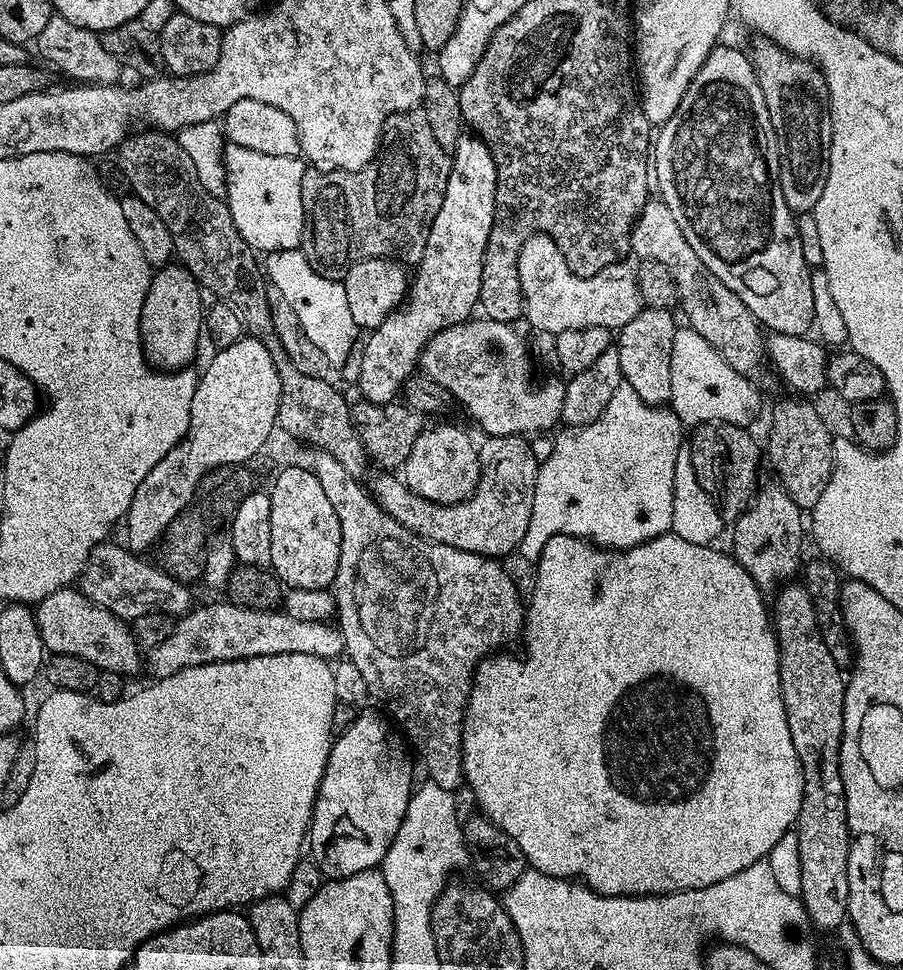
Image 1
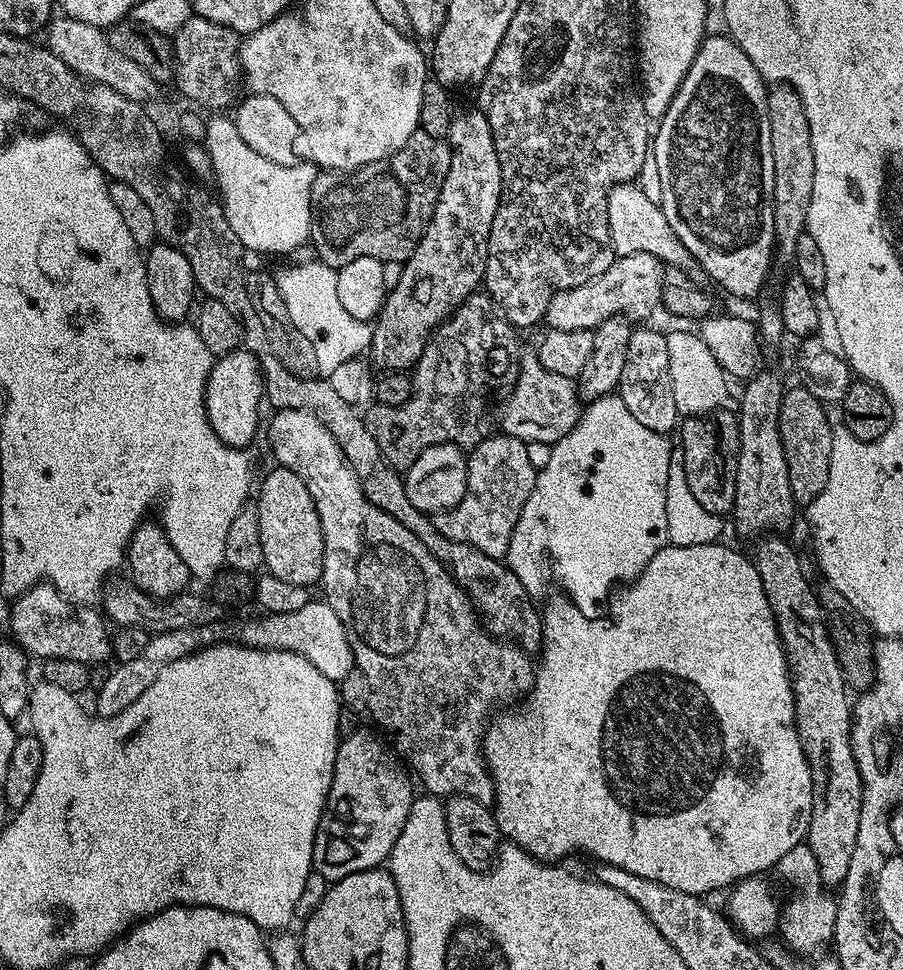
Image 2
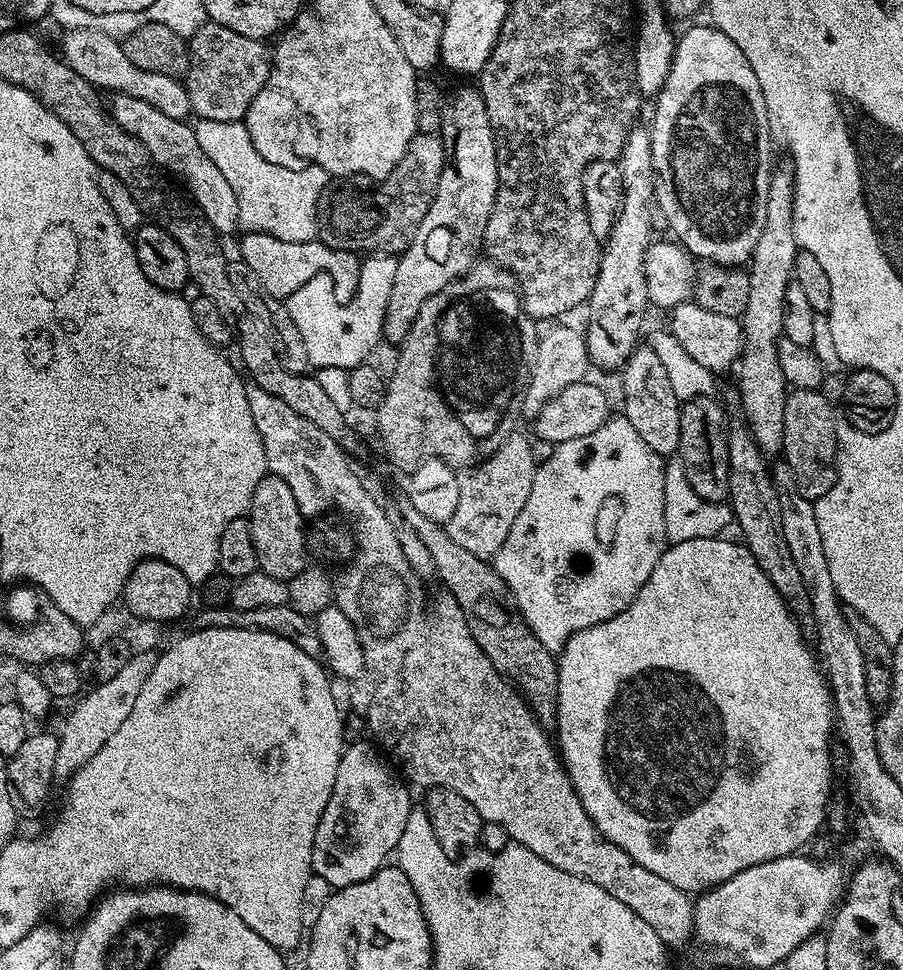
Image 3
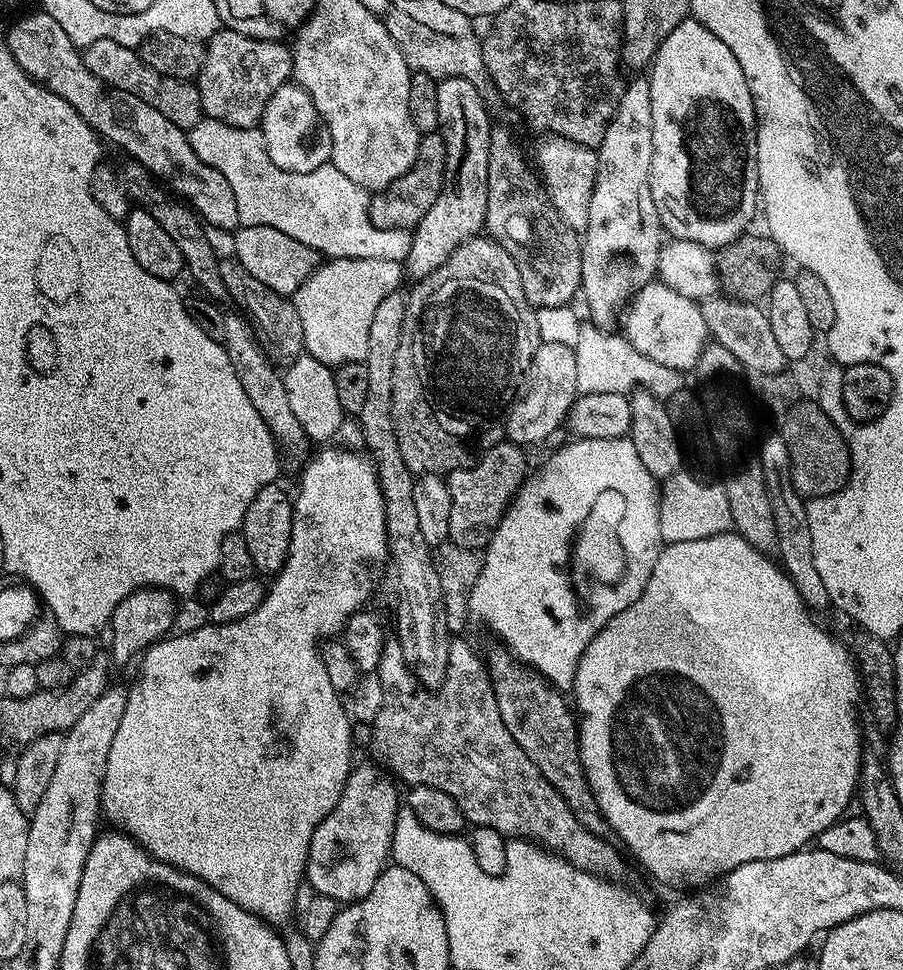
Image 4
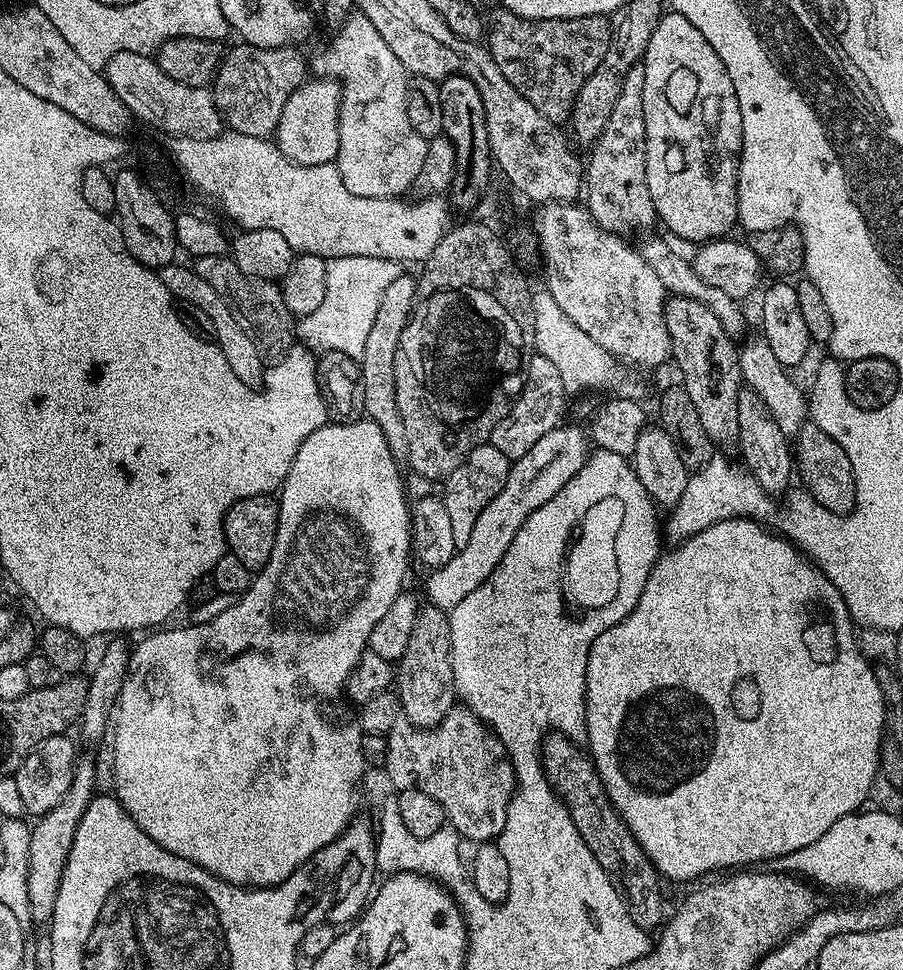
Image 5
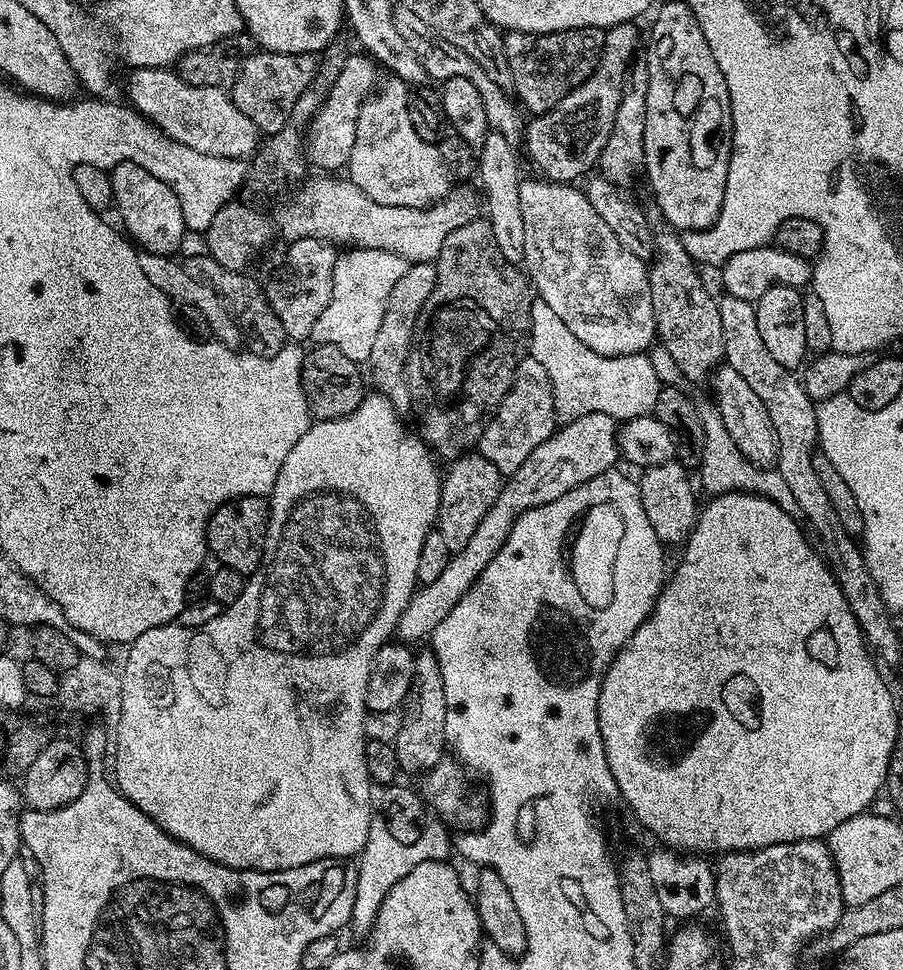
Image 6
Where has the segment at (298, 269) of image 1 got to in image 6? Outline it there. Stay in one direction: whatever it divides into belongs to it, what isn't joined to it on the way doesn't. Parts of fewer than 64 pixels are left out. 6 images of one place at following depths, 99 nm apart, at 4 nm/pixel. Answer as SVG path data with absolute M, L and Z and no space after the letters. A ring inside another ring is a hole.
M348 248L336 257L332 275L332 293L330 302L318 322L314 322L311 339L316 344L338 346L346 358L357 362L366 362L370 358L370 349L374 347L374 337L382 326L382 314L386 314L386 302L390 290L398 283L398 278L406 274L409 263L390 250L373 248Z

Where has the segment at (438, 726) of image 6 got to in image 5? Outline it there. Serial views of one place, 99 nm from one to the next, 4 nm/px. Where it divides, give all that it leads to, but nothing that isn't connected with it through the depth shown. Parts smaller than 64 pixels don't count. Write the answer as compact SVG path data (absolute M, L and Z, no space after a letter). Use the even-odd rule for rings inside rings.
M424 606L417 611L414 630L410 630L410 642L406 642L406 654L402 654L394 672L394 684L397 689L400 687L398 699L403 719L409 720L415 728L436 728L457 703L450 626L441 609Z

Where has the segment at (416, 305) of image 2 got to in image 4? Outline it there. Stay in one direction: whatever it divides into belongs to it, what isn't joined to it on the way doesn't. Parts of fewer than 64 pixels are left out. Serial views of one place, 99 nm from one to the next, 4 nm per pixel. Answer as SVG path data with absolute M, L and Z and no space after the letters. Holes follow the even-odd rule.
M446 78L438 83L438 118L442 125L448 170L444 189L438 194L434 206L426 210L426 218L412 232L412 245L406 261L406 272L415 278L428 276L462 242L481 235L488 201L488 167L490 166L490 138L494 121L488 117L485 97L466 78Z

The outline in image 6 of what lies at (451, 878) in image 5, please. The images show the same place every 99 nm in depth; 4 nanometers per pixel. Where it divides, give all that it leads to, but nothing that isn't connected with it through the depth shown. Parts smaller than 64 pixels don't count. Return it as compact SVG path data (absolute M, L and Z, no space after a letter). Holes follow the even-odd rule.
M373 815L366 846L363 847L356 862L354 910L351 911L349 920L351 932L360 935L360 938L367 937L372 931L386 894L393 888L395 882L404 878L406 874L410 874L411 870L424 861L445 860L449 857L450 838L447 831L449 832L449 829L443 821L432 820L425 825L418 842L402 843L394 837L394 834L391 834L384 816Z

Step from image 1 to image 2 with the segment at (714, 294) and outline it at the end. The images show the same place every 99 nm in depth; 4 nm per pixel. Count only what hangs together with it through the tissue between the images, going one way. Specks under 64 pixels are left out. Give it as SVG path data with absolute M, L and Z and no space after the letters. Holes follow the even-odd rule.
M628 181L615 184L607 198L608 229L611 232L612 248L616 255L632 256L636 252L654 254L660 262L669 267L691 269L695 260L667 221L664 209L640 188Z

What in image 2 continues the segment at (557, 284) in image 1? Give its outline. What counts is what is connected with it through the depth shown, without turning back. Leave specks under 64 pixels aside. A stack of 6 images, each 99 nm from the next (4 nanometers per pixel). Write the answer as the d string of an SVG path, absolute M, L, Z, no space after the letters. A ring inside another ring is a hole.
M646 252L619 257L598 278L582 286L562 288L547 297L548 309L542 316L548 319L551 330L595 330L602 322L615 316L623 316L632 322L644 322L655 308L661 307L662 278L665 265ZM640 320L640 321L636 321Z

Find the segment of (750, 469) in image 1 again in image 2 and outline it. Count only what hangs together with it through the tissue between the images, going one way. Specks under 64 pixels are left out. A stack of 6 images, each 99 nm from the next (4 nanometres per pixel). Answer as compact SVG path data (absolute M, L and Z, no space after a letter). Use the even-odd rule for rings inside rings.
M723 407L716 411L689 416L678 428L678 449L682 454L690 492L698 500L698 505L718 517L731 513L732 504L736 500L736 486L730 479L730 454L737 451L740 443L740 421L735 411L728 411L730 410L727 407Z

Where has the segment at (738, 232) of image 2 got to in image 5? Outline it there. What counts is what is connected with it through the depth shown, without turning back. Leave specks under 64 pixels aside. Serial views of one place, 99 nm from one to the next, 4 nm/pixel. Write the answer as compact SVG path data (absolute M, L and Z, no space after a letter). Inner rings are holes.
M671 10L665 11L660 17L658 26L654 30L654 35L650 40L650 46L644 51L642 61L644 65L644 117L646 118L646 186L650 186L650 198L656 207L656 214L659 223L665 224L669 228L672 236L681 236L687 240L697 242L707 242L710 240L719 240L737 223L738 217L738 194L740 188L740 151L744 148L742 110L740 109L734 82L730 78L730 74L722 58L718 56L714 50L714 46L710 46L710 42L706 42L706 38L702 38L702 30L698 30L698 26L694 26L680 12Z

